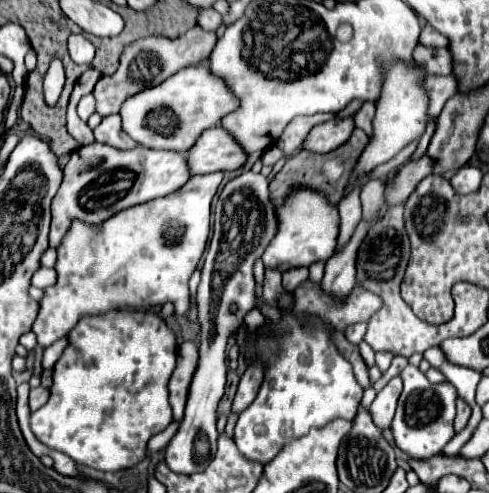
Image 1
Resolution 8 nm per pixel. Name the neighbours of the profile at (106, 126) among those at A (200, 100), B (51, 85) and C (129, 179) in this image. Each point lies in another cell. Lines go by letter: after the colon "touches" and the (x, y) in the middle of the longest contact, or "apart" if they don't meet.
A: touches (124, 131)
B: apart
C: touches (115, 146)

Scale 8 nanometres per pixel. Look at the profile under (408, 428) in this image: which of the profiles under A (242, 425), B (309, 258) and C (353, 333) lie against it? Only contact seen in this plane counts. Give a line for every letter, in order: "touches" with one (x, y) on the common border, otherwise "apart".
A: apart
B: apart
C: apart

